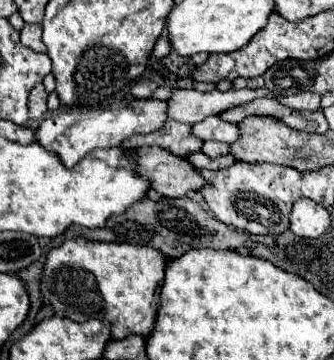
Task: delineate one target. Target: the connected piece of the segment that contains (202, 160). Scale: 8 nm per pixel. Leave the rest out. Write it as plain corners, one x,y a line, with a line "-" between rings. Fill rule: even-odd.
201,151
189,153
189,155
185,155
185,159
197,169
223,169
223,167
229,167
231,163
235,163
235,157
231,157
231,155
225,155
225,157
219,157
219,159
211,159
211,157
203,155

